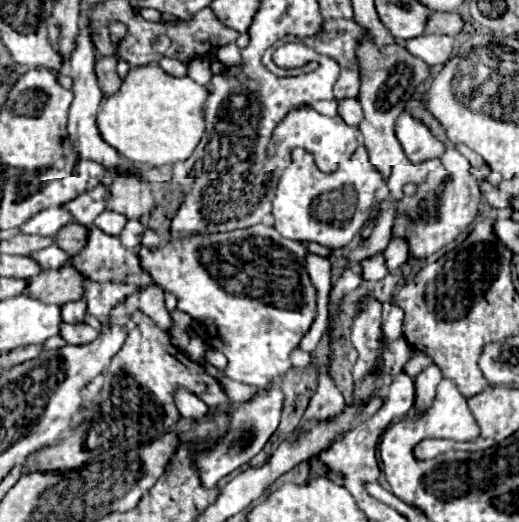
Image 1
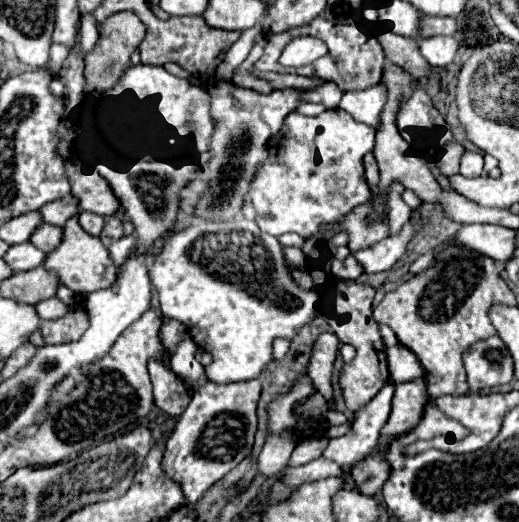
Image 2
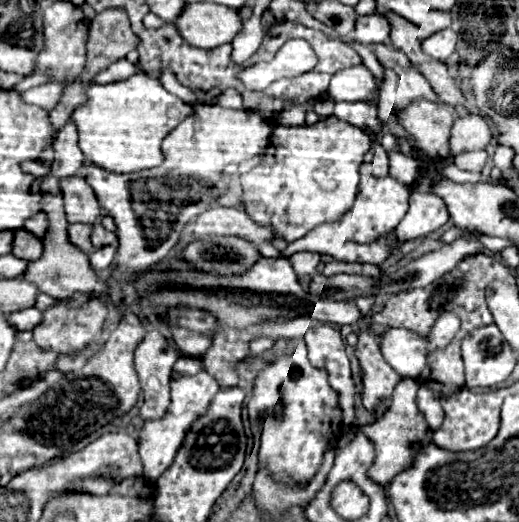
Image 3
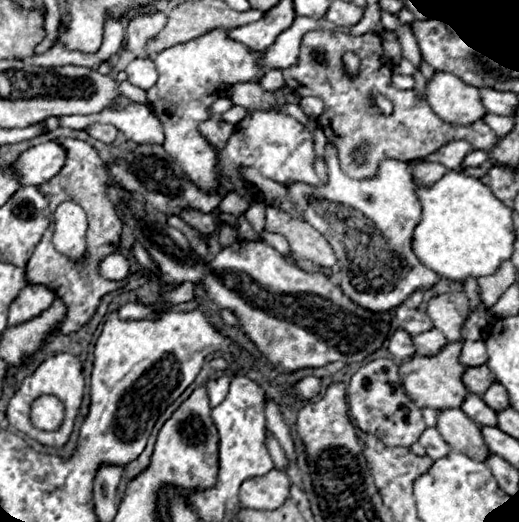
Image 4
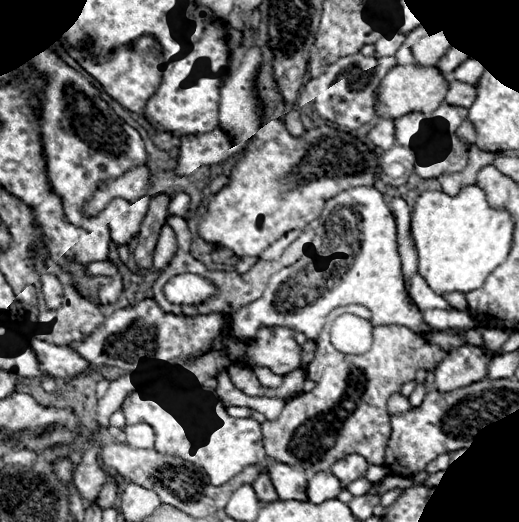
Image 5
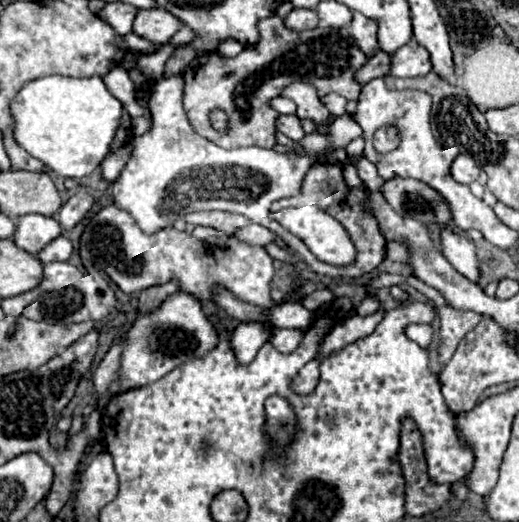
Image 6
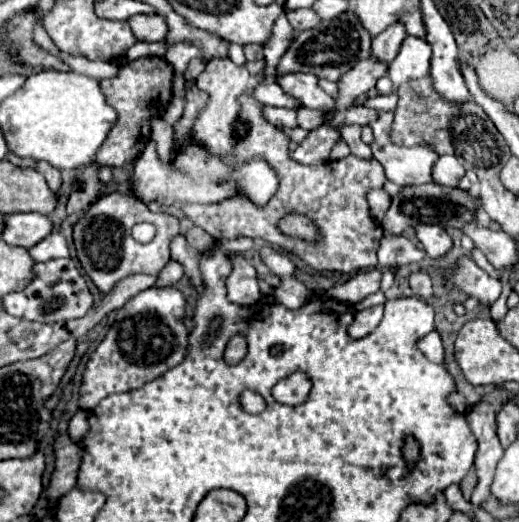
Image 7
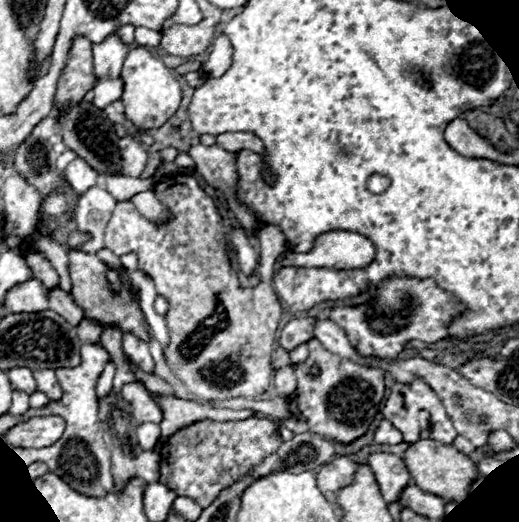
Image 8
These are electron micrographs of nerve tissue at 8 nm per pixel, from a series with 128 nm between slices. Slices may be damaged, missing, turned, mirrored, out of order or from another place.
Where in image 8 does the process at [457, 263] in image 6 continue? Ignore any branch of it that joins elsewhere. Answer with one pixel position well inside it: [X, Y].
[134, 156]

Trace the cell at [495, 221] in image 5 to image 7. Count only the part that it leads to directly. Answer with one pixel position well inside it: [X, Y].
[58, 117]

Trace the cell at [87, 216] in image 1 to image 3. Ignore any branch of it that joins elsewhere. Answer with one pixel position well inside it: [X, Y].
[38, 225]

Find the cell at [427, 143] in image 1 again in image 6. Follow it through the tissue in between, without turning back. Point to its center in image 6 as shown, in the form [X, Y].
[364, 29]

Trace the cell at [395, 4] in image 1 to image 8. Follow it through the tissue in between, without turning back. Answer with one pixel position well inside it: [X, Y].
[21, 377]

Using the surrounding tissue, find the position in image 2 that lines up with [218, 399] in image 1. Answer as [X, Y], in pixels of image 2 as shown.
[207, 399]

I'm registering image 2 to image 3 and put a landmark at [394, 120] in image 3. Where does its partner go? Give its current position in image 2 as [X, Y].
[390, 129]

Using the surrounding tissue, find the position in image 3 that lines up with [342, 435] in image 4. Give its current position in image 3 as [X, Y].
[87, 365]

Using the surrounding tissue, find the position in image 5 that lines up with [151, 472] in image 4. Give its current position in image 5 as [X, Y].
[93, 51]

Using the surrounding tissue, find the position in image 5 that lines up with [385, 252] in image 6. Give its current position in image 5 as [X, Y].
[151, 320]

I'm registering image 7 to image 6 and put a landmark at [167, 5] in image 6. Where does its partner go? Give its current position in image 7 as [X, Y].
[175, 2]

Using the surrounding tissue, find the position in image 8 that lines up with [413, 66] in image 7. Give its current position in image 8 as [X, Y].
[11, 263]

